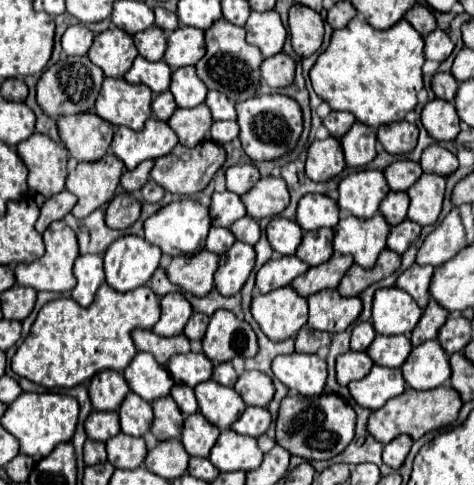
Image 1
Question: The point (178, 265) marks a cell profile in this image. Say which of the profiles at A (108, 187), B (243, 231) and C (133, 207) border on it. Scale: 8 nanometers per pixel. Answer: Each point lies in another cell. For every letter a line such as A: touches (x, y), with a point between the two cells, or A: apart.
A: apart
B: apart
C: apart

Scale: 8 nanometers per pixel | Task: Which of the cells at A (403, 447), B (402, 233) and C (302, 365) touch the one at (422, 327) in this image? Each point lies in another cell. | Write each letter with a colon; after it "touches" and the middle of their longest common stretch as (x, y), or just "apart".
A: apart
B: apart
C: apart

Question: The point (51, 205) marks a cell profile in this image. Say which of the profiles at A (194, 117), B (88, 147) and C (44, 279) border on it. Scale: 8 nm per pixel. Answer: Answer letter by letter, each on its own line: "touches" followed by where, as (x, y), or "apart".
A: apart
B: apart
C: touches (50, 223)

